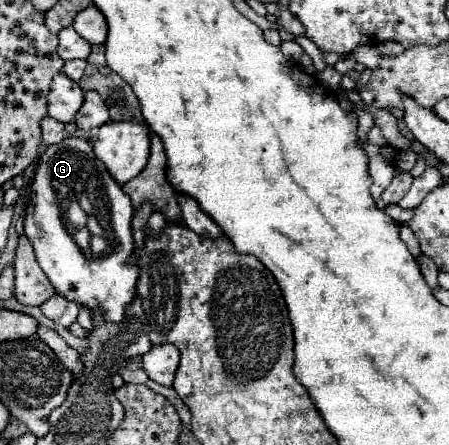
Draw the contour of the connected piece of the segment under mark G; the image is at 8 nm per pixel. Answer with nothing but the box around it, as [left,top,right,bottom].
[25,138,141,324]

